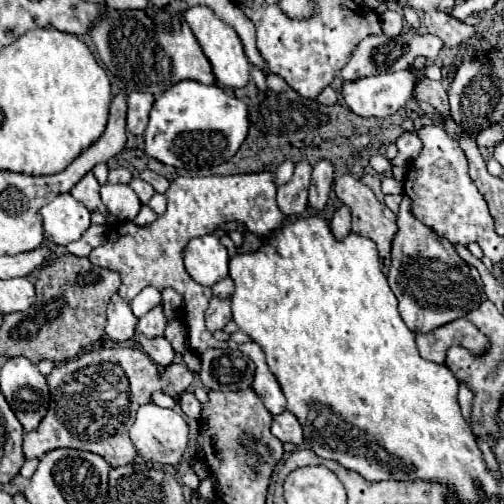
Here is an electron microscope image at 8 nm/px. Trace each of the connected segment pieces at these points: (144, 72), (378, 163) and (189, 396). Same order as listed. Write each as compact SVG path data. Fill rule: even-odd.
M147 5L141 11L121 11L121 13L109 9L91 27L91 39L105 67L119 81L125 79L127 91L161 95L171 85L183 79L193 79L205 85L215 83L211 63L203 55L185 17L181 13L175 13L169 5L165 7Z
M373 155L373 157L371 157L371 161L369 161L369 165L371 165L379 175L383 175L383 173L387 173L387 171L391 169L389 159L387 159L387 157L383 157L383 155Z
M193 391L181 393L181 397L179 397L179 407L181 407L181 411L183 411L189 419L199 421L199 417L201 417L201 403L199 403L197 397L193 395Z

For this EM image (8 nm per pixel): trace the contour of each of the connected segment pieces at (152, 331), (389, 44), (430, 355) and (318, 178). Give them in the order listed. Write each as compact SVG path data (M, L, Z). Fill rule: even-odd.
M161 307L151 309L151 311L149 311L145 317L141 317L141 319L137 321L137 325L135 325L135 329L137 329L139 333L143 333L147 339L161 337L163 331L165 331L165 327L167 327L167 317L165 317L165 313L163 313Z
M405 31L405 33L399 33L397 37L389 39L385 35L371 35L371 37L365 37L357 49L353 51L349 63L341 69L341 77L343 81L353 81L353 79L361 79L361 77L369 77L369 75L379 75L379 73L389 73L389 71L401 71L401 69L407 69L411 67L413 59L419 57L419 55L425 55L427 59L433 59L437 57L437 53L441 51L443 43L441 39L437 39L435 35L421 35L417 31Z
M469 319L451 321L427 335L417 335L417 349L423 359L433 363L445 363L449 347L465 347L473 355L483 355L489 349L489 339Z
M323 159L313 167L313 175L311 175L311 185L309 185L309 209L311 211L321 213L325 209L331 181L333 181L333 165Z

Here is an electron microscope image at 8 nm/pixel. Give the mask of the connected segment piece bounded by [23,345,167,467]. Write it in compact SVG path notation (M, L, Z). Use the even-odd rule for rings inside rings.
M101 347L81 353L77 359L59 363L47 377L51 407L39 429L25 433L25 459L41 457L57 447L73 447L101 455L109 465L121 467L135 459L137 451L129 441L135 411L151 401L151 393L167 389L149 355L135 347Z

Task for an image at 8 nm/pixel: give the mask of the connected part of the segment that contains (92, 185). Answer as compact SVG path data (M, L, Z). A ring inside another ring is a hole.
M89 171L71 191L69 191L77 201L81 201L91 213L103 213L103 215L107 215L107 219L109 219L109 223L113 223L115 221L115 217L113 215L109 215L107 213L107 209L105 209L105 205L101 203L101 197L99 197L99 183L97 183L97 179L95 179L95 175Z

